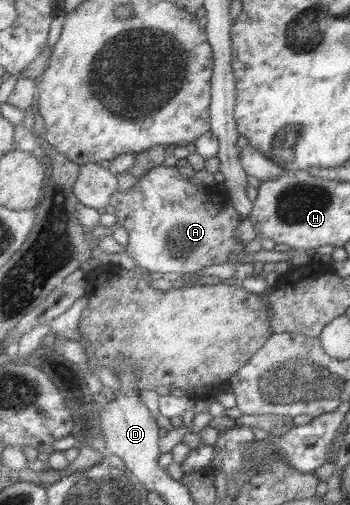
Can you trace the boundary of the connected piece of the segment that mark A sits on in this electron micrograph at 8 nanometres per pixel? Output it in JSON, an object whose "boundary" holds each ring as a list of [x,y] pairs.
{"boundary":[[[160,165],[152,169],[127,193],[118,190],[113,195],[112,205],[117,209],[117,217],[130,233],[128,254],[138,266],[155,273],[174,273],[179,275],[197,274],[211,265],[233,262],[256,264],[252,254],[245,252],[245,245],[237,239],[237,228],[243,219],[230,197],[229,191],[221,191],[214,186],[191,183],[189,177],[181,175],[177,166]]]}

